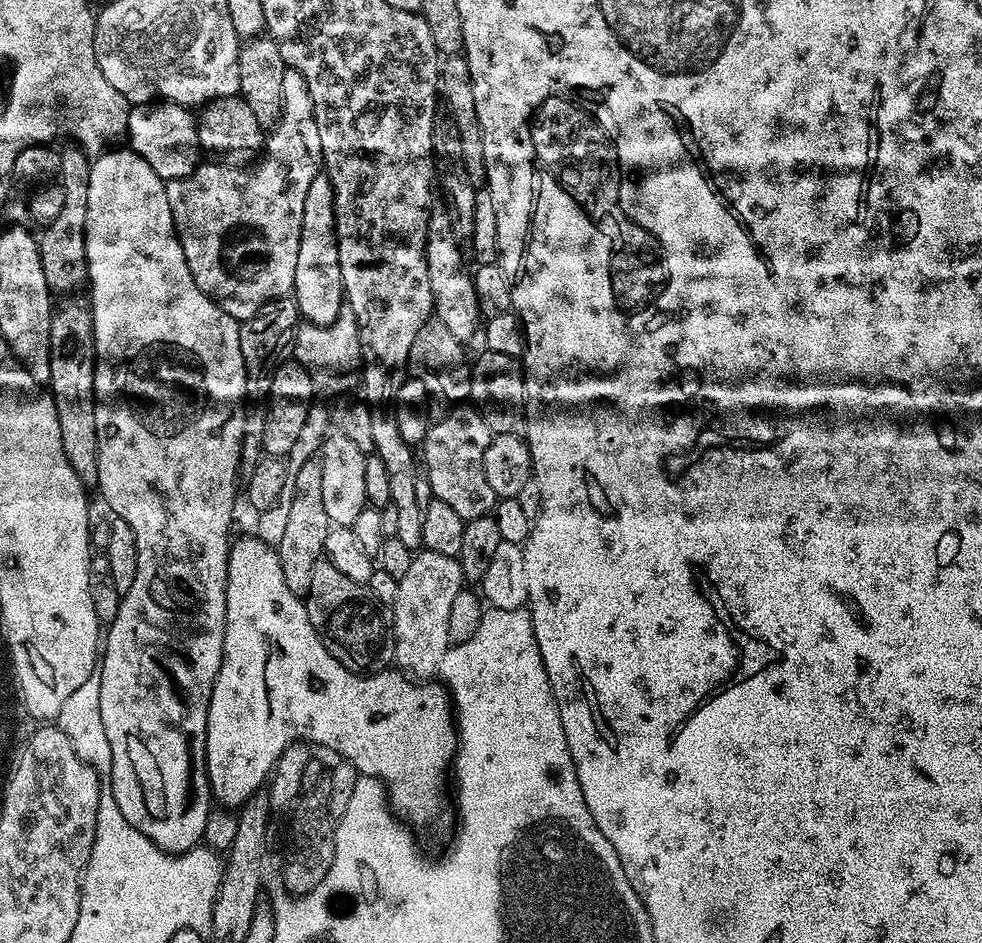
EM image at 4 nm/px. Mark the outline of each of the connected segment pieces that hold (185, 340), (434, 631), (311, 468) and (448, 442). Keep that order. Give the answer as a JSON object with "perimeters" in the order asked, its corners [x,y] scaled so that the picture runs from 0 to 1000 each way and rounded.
{"perimeters":[[[[129,155],[122,156],[119,156],[117,159],[107,159],[93,171],[92,210],[88,218],[88,274],[90,275],[90,301],[92,302],[92,306],[94,305],[92,326],[94,328],[96,363],[98,364],[96,409],[98,410],[98,446],[100,448],[100,511],[97,516],[106,525],[106,530],[110,533],[111,541],[115,543],[113,546],[117,548],[117,550],[126,551],[128,558],[132,558],[132,562],[136,562],[136,575],[141,579],[141,607],[136,609],[136,618],[133,619],[132,626],[128,626],[128,630],[122,633],[119,654],[116,655],[114,662],[109,663],[108,666],[108,678],[104,683],[104,699],[100,704],[102,748],[104,749],[104,770],[108,770],[108,784],[112,787],[112,800],[114,801],[114,845],[116,846],[116,850],[120,850],[120,859],[124,859],[124,867],[128,867],[128,872],[132,872],[132,876],[136,876],[136,880],[149,884],[149,889],[153,889],[153,893],[157,893],[157,897],[161,897],[167,903],[182,906],[184,903],[191,903],[207,892],[212,867],[218,857],[218,849],[214,843],[212,834],[212,820],[208,815],[208,784],[210,783],[210,770],[212,769],[212,745],[216,739],[220,716],[222,715],[224,703],[228,697],[230,626],[232,625],[232,582],[234,580],[232,563],[236,560],[236,542],[240,539],[240,509],[242,510],[244,474],[246,473],[246,464],[248,463],[248,443],[251,440],[251,421],[253,419],[253,415],[251,414],[251,388],[246,384],[246,367],[244,366],[245,340],[240,339],[234,333],[230,333],[230,329],[226,329],[222,326],[220,320],[214,317],[214,315],[201,303],[198,299],[198,295],[193,291],[193,282],[189,282],[189,269],[185,269],[185,261],[179,247],[177,231],[173,227],[173,214],[169,214],[169,201],[167,200],[169,193],[165,189],[161,189],[161,185],[157,185],[155,177],[149,173],[149,168],[145,168],[140,161],[134,160],[134,158]]],[[[428,583],[421,589],[418,604],[404,616],[404,633],[398,641],[401,655],[401,704],[412,717],[436,723],[447,714],[450,694],[458,686],[458,646],[475,616],[463,590]]],[[[323,486],[310,490],[308,498],[300,508],[299,532],[288,564],[288,572],[283,580],[287,596],[287,613],[291,613],[291,621],[303,633],[313,633],[316,626],[316,612],[320,609],[320,596],[330,590],[332,566],[336,552],[332,545],[332,537],[328,533],[328,490]]],[[[464,431],[453,437],[456,438],[445,450],[443,446],[437,453],[430,472],[430,492],[436,495],[434,504],[438,520],[443,529],[454,532],[454,537],[461,539],[466,549],[474,554],[491,549],[498,546],[507,533],[491,498],[491,481],[495,481],[495,473],[499,473],[503,460],[483,431]]]]}

